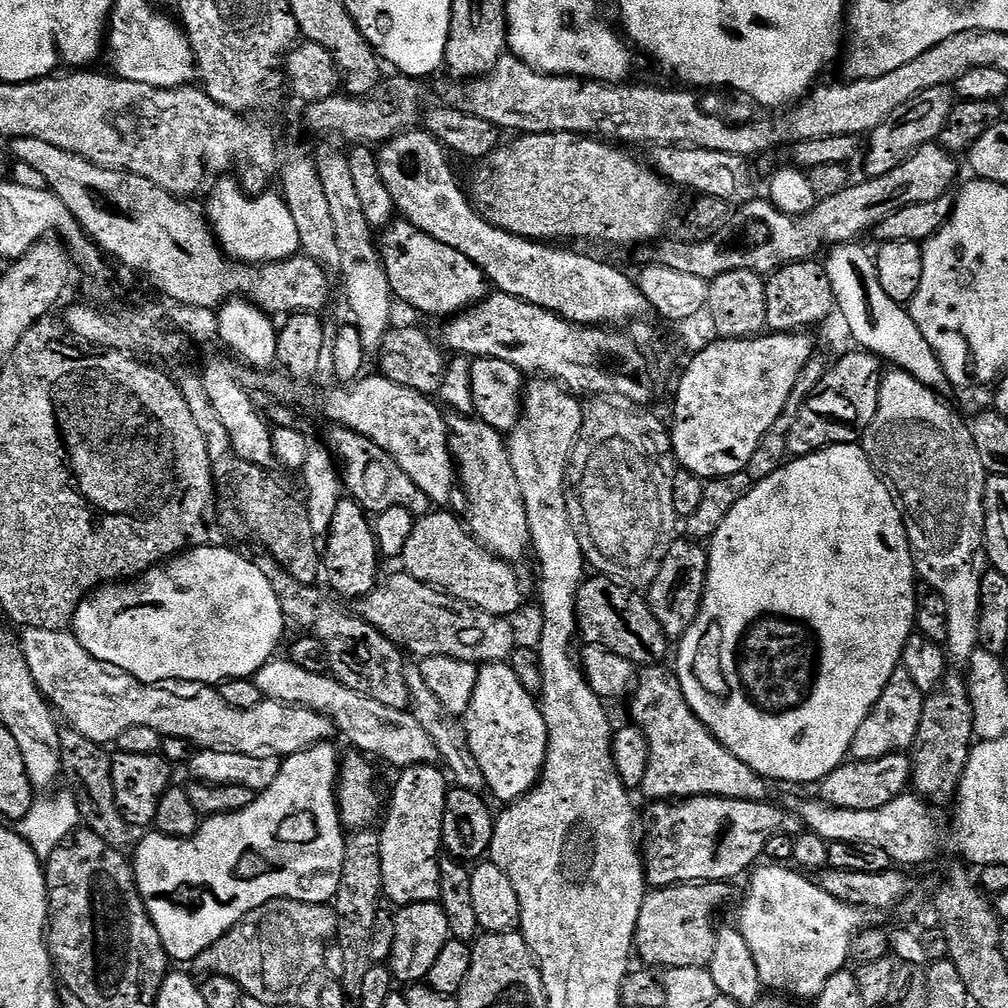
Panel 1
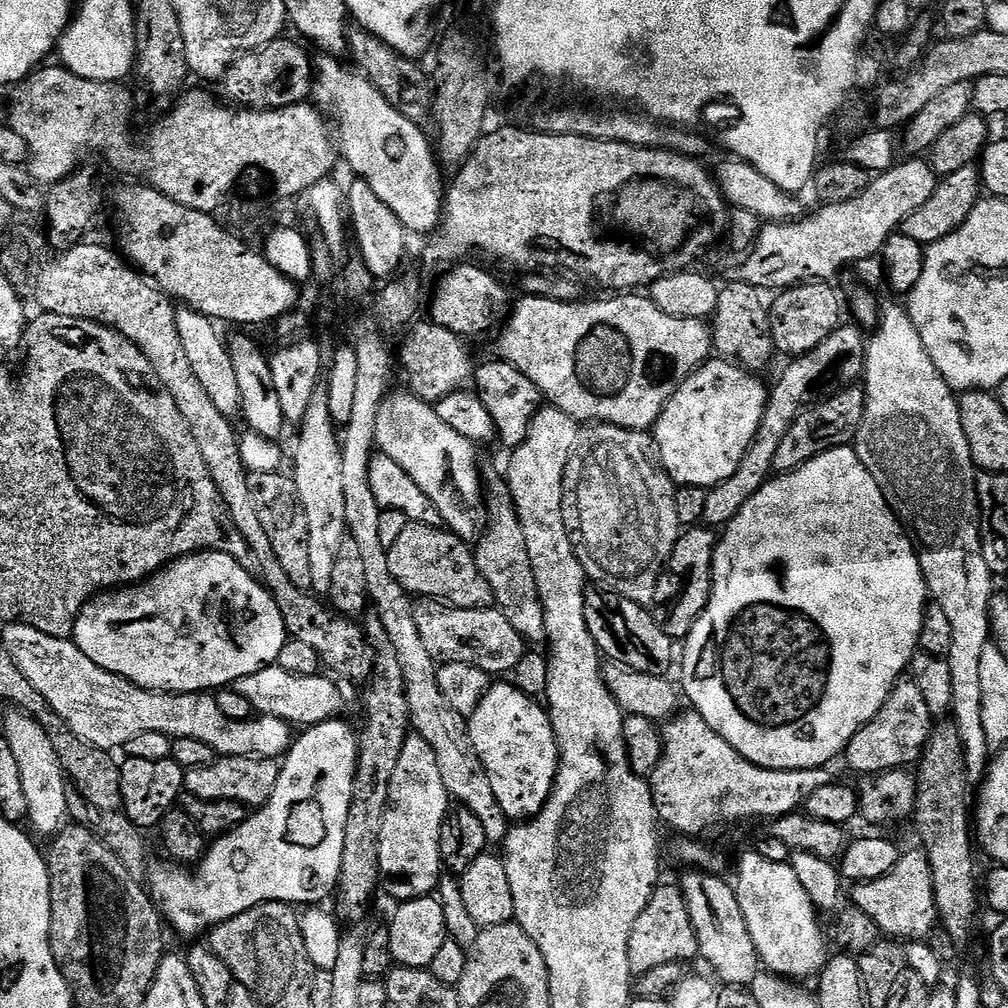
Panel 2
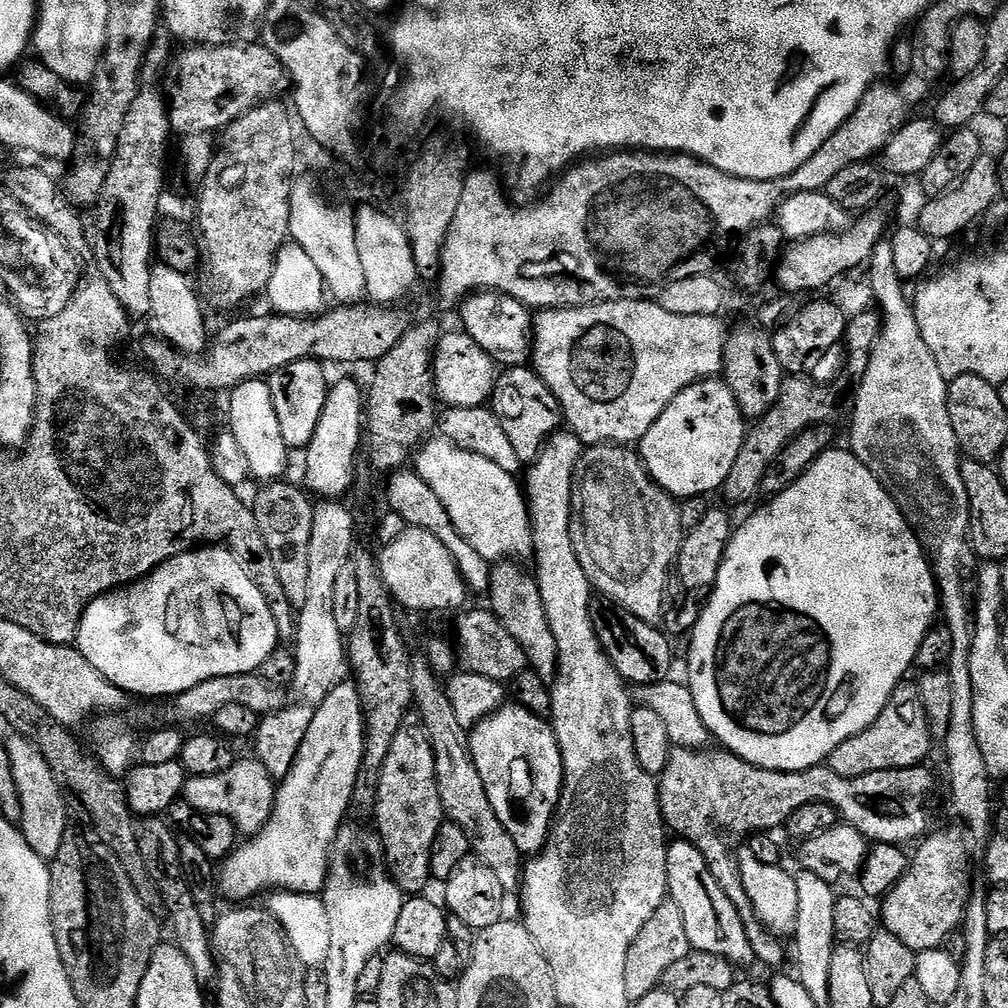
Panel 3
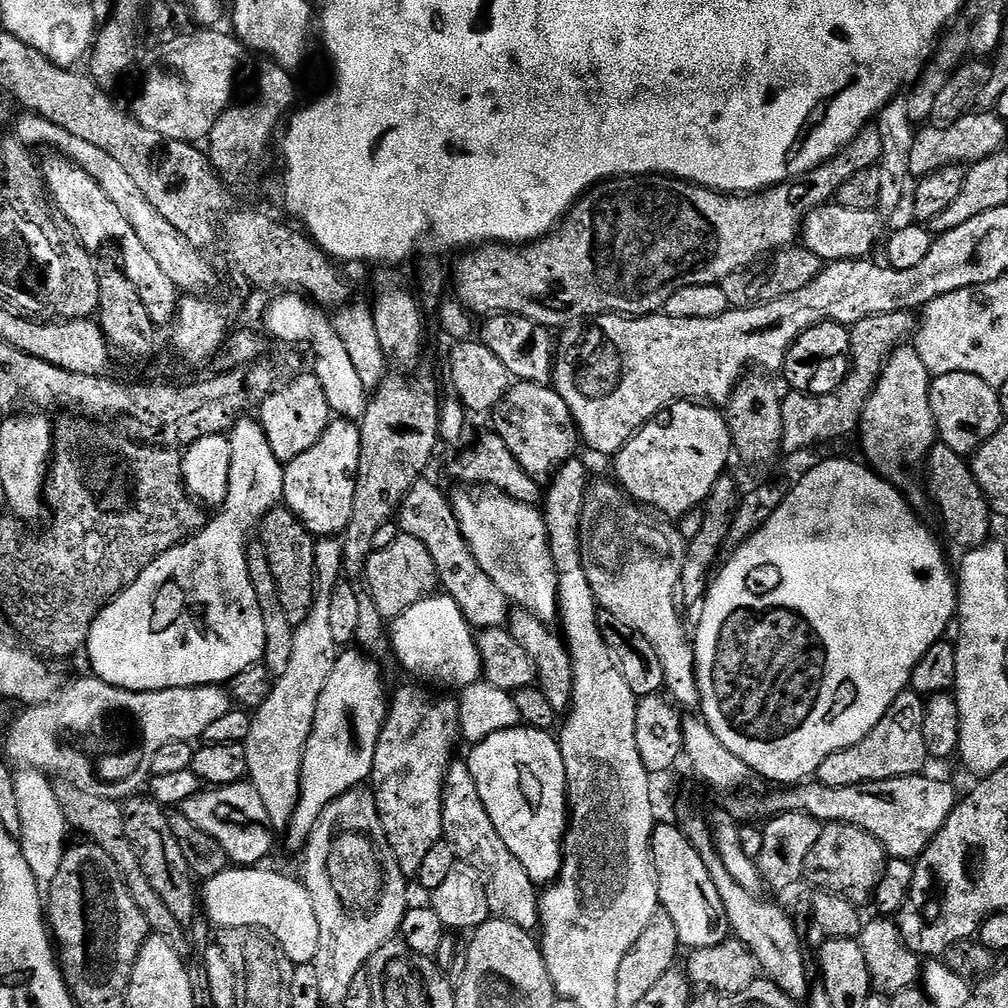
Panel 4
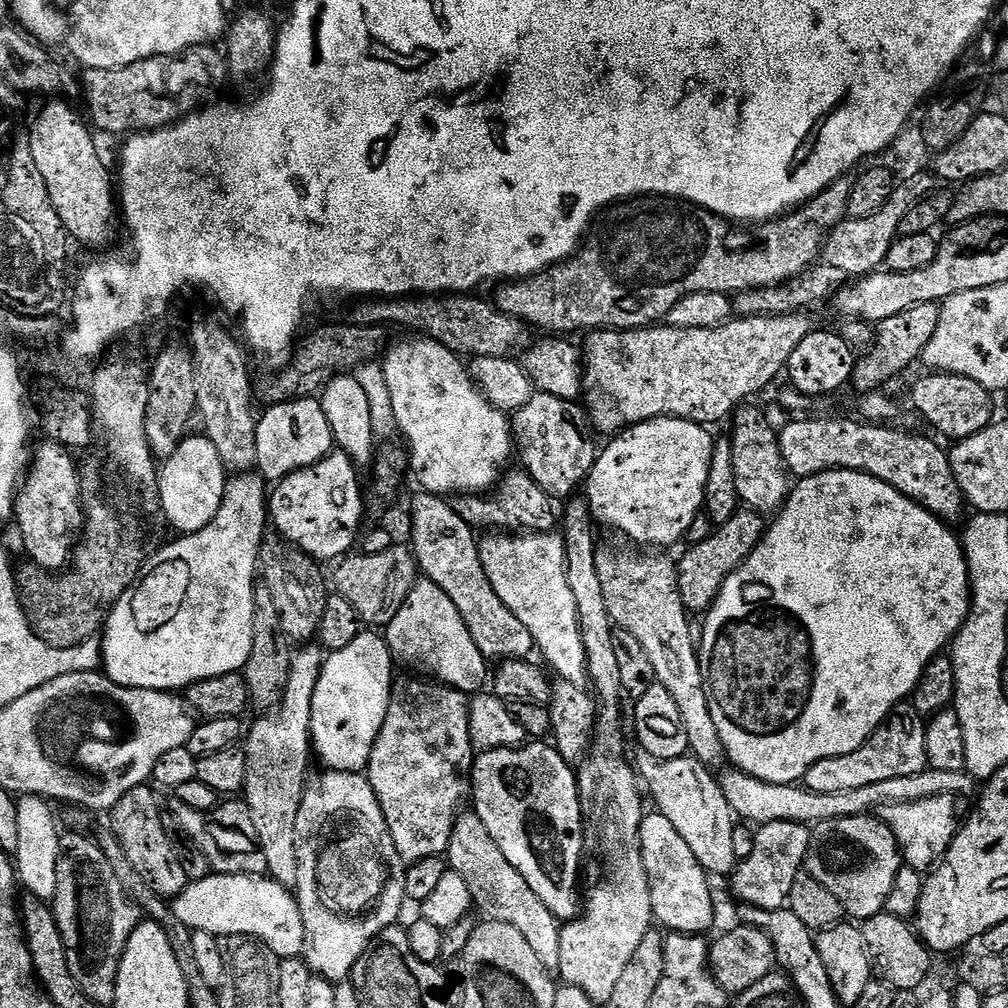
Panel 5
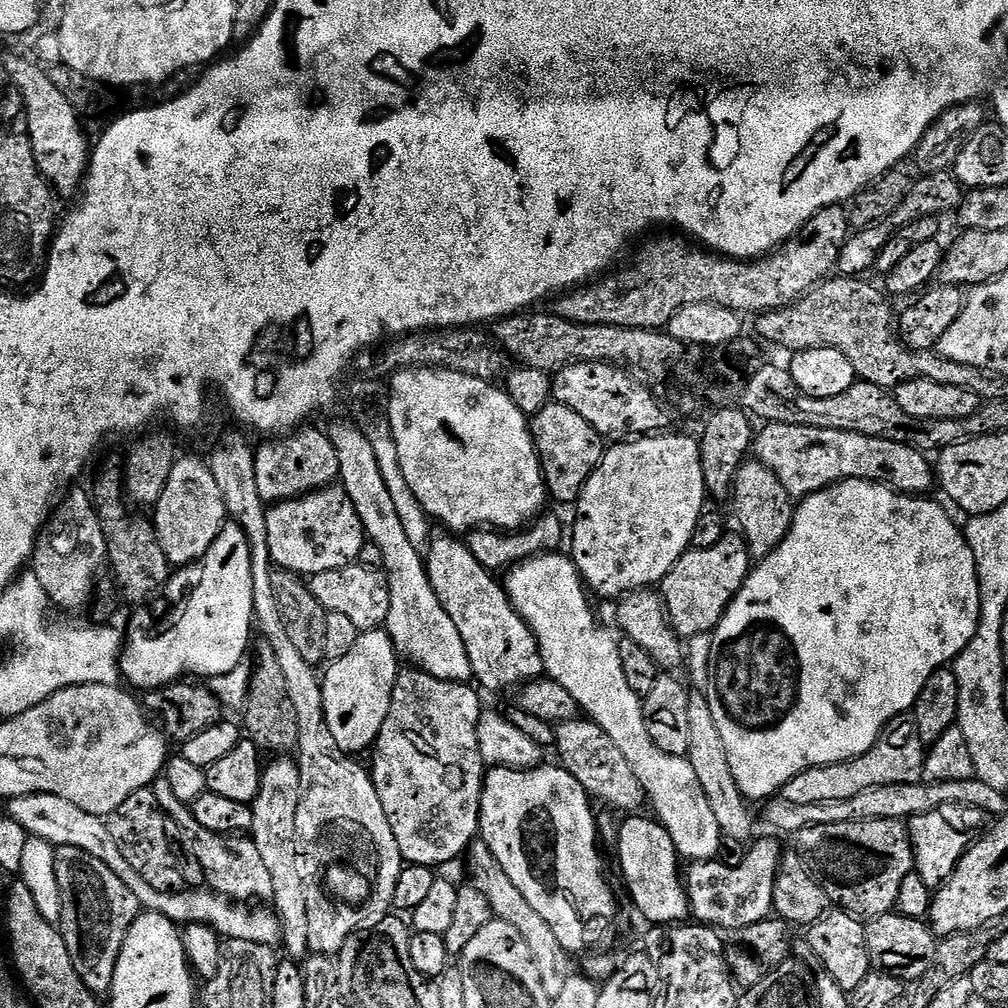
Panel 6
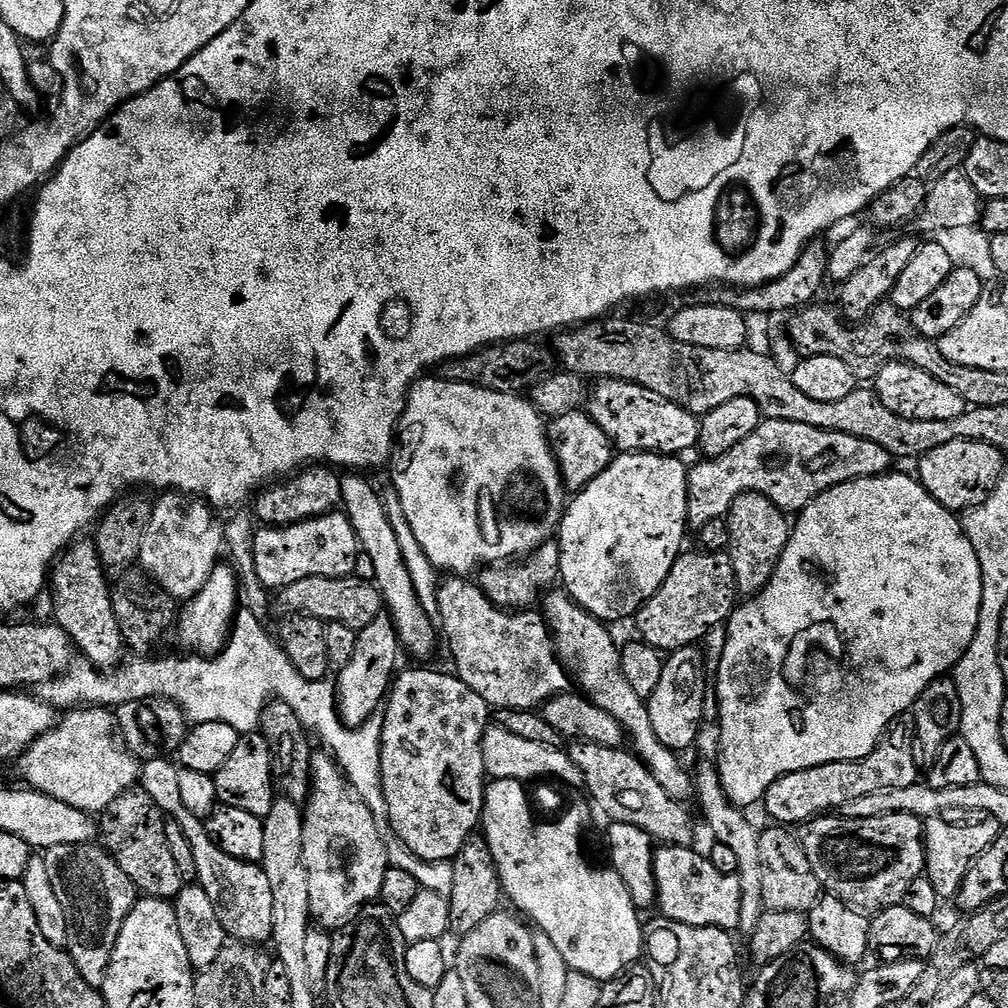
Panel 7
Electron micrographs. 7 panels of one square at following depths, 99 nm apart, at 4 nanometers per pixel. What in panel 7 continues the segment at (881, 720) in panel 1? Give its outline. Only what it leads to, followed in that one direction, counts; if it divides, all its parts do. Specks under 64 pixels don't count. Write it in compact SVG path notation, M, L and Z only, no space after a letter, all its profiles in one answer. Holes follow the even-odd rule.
M892 730L877 744L876 749L861 760L843 760L798 770L778 778L766 790L762 801L765 808L780 826L803 826L821 814L835 813L846 802L862 798L866 794L878 794L882 790L894 790L902 786L914 786L921 779L922 768L916 765L918 752L911 735Z

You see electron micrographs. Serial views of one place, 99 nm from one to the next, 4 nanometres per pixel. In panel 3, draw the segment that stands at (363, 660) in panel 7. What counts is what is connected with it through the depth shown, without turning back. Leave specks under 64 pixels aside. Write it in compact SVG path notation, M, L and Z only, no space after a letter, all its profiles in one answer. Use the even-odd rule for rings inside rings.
M342 682L330 690L330 694L326 694L322 706L316 708L314 722L310 722L306 738L302 738L302 746L298 750L292 771L279 783L271 818L261 832L245 839L223 861L218 872L218 888L224 896L226 894L230 899L236 900L232 902L242 902L245 901L242 900L244 898L258 895L263 888L312 896L323 893L332 844L336 841L341 824L345 823L347 816L344 815L353 807L352 795L364 757L364 721L364 704L355 683Z

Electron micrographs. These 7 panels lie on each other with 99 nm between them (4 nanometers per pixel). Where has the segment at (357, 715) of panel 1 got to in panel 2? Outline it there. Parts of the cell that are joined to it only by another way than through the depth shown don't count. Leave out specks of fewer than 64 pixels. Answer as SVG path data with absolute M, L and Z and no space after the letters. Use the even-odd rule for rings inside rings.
M269 666L254 674L246 674L246 678L238 678L234 685L242 698L250 701L253 713L262 716L273 716L293 726L311 726L327 720L335 720L344 708L344 696L335 679L327 675L299 676L290 674L278 666Z

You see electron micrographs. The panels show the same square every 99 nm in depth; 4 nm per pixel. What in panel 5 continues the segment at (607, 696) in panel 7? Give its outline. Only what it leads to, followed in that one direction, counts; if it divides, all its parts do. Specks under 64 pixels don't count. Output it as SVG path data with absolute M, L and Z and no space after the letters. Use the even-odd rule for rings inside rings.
M525 532L523 534L488 534L479 541L480 561L486 570L486 578L490 578L490 586L494 586L494 594L510 606L510 614L530 630L533 645L544 655L543 663L559 679L569 680L583 685L588 680L588 659L586 646L582 642L582 630L578 618L578 606L574 602L574 590L570 590L568 563L566 562L566 546L563 535L554 532ZM643 750L637 751L634 764L638 769L639 779L646 785L647 795L650 800L652 795L652 800L656 803L653 805L689 843L690 850L704 871L712 876L731 875L738 863L732 844L736 816L726 800L726 794L722 794L719 779L714 775L713 769L691 754L679 756L677 760L659 760Z

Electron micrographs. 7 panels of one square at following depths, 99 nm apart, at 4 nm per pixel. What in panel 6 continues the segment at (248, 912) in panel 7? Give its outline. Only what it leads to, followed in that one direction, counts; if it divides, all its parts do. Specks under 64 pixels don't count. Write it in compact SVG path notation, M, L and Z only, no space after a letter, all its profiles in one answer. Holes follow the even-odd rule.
M163 778L157 779L151 785L152 792L158 798L160 808L165 817L174 822L184 835L186 850L202 862L205 885L220 897L235 902L268 902L274 894L274 881L270 879L270 870L262 866L262 854L258 854L258 846L244 834L221 834L206 830L192 817L189 805L178 802L170 791L170 782ZM254 900L254 901L252 901ZM266 900L266 901L262 901Z

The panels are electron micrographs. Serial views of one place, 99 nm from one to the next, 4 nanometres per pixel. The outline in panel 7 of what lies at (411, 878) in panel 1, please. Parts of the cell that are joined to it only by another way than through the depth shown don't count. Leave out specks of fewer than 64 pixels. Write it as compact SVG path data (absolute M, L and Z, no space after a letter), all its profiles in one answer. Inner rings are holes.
M412 668L409 672L401 671L392 681L391 689L382 708L384 725L382 726L382 742L380 743L380 773L382 774L382 790L384 791L384 812L388 816L388 824L392 827L395 839L413 852L420 860L431 864L443 864L456 859L458 850L466 846L468 839L481 827L484 815L484 790L486 773L482 762L482 738L490 726L490 709L488 703L466 682L462 682L455 674L447 676L444 672L431 672L428 668Z

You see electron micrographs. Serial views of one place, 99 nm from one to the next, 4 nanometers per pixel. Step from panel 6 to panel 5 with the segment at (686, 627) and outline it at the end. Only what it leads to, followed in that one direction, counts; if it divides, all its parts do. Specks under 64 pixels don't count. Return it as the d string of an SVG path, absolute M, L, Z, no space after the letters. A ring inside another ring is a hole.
M737 510L730 522L719 525L706 542L691 545L684 557L679 557L676 573L682 602L689 613L707 613L712 603L718 598L726 578L734 574L746 562L748 555L760 545L766 531L766 520L759 512Z

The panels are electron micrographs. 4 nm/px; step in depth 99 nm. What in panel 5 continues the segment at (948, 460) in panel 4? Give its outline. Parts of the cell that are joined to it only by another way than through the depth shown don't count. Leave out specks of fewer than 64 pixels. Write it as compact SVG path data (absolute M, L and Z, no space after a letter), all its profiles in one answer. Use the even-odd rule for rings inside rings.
M796 418L793 424L788 424L783 429L782 427L779 429L778 435L780 437L780 449L782 450L782 458L784 459L784 464L788 467L789 473L793 477L803 478L806 476L813 476L814 474L822 474L823 472L829 472L830 470L838 470L841 468L842 470L854 470L855 472L865 472L866 474L870 474L874 478L878 478L882 482L886 482L890 486L894 486L894 490L898 490L902 493L906 498L910 498L915 502L915 504L922 504L924 507L929 508L932 513L936 516L939 516L941 520L945 522L953 522L952 520L956 520L960 516L960 511L963 508L966 508L966 501L964 499L964 495L960 493L960 487L958 486L958 482L954 478L954 470L950 466L950 462L948 461L949 453L947 451L944 452L939 448L938 445L935 444L934 441L931 440L928 436L911 436L908 432L895 432L895 427L892 426L881 426L879 424L870 424L867 422L861 422L859 419L856 420L804 420L808 418Z

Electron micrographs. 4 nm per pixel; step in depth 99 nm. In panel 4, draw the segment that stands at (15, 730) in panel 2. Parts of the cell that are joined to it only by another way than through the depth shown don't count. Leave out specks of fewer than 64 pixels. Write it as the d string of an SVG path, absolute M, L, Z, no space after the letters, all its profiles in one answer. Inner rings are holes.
M24 766L14 775L14 794L18 794L18 811L22 818L22 830L18 837L20 852L34 878L47 886L51 884L54 874L58 874L58 866L62 866L66 847L64 839L70 835L68 820L62 814L62 806L58 806L56 784L37 768Z

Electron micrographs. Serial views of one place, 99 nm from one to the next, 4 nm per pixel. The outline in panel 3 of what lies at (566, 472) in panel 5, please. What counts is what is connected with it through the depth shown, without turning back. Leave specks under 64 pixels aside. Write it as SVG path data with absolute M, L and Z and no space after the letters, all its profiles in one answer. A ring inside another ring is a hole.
M528 366L504 368L497 375L490 407L498 422L502 422L502 430L506 438L510 438L522 462L538 459L544 444L554 433L561 431L564 424L564 411L560 408L558 398L554 398L546 382L542 382L540 375Z

